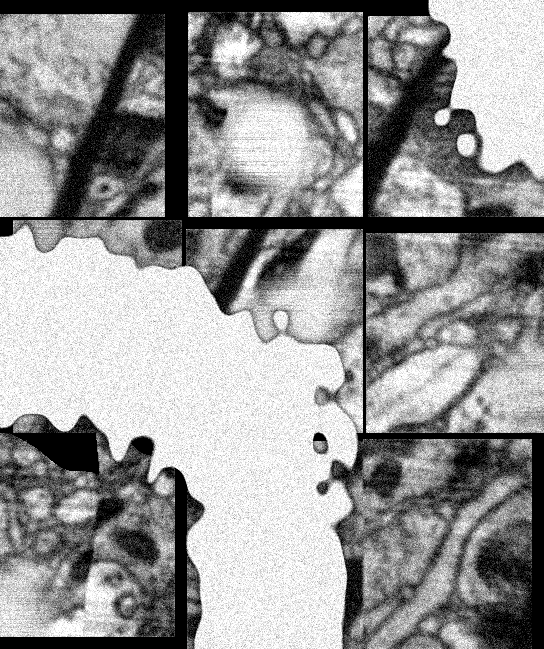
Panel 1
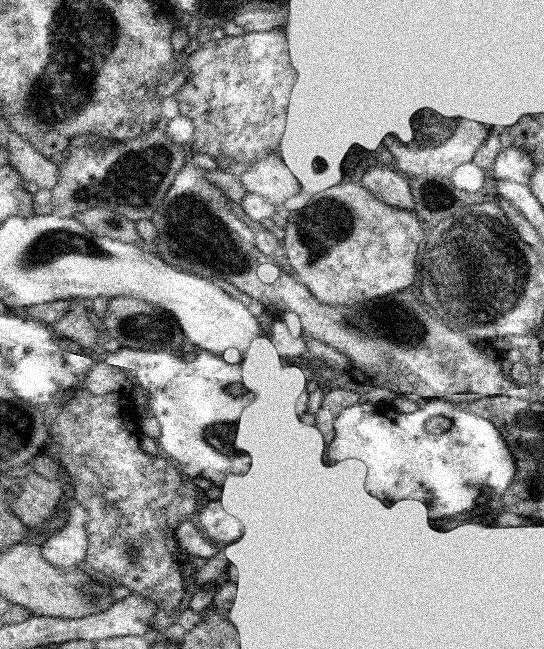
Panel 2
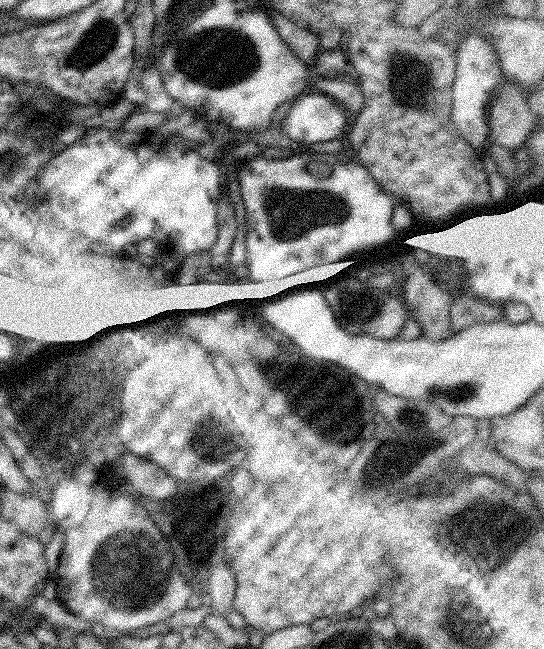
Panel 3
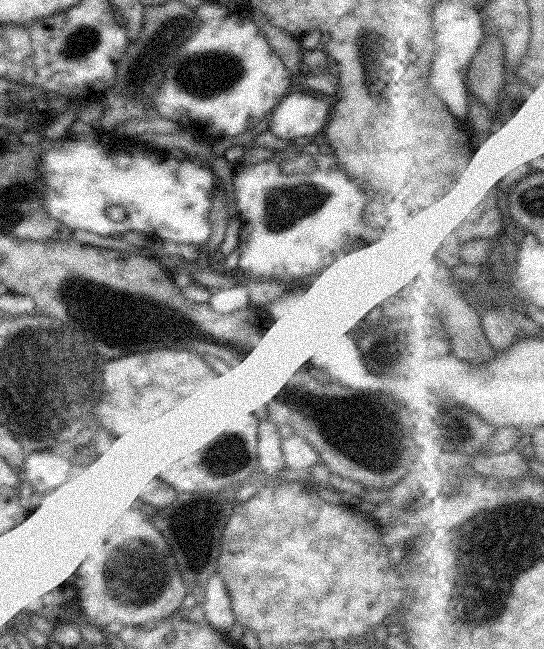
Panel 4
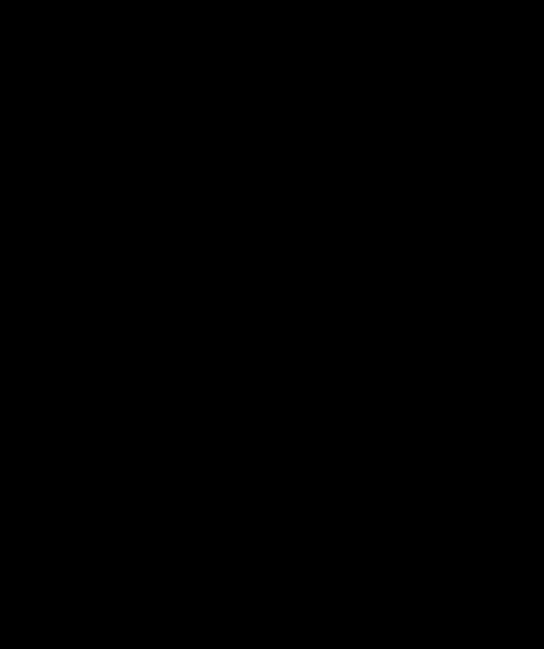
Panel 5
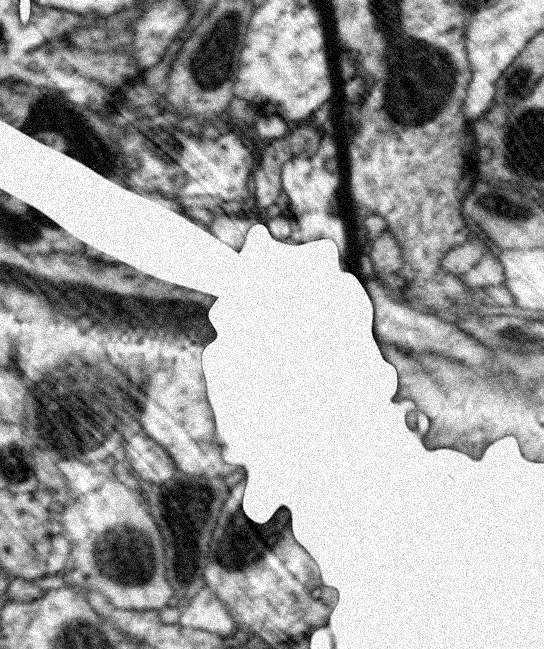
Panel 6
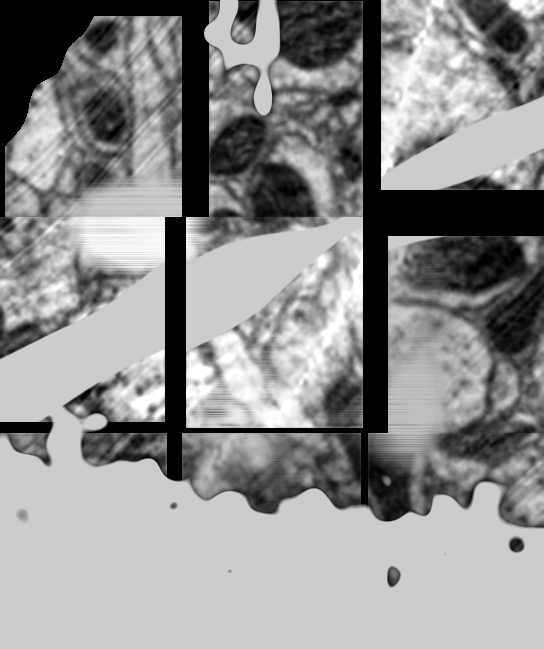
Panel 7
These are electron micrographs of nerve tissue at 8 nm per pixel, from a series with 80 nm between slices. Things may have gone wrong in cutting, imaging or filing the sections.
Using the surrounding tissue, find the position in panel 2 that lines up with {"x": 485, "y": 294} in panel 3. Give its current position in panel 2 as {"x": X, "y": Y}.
{"x": 24, "y": 326}

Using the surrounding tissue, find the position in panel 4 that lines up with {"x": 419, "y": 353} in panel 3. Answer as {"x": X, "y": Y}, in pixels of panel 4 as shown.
{"x": 452, "y": 366}

